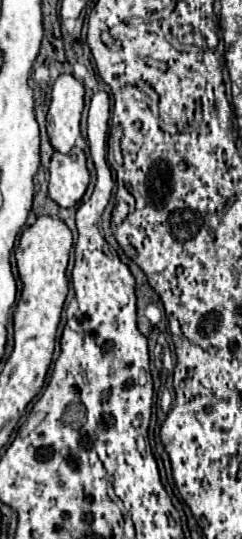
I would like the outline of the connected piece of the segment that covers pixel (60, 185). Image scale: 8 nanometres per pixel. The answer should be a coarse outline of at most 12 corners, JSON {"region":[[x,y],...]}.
{"region":[[85,152],[51,156],[49,196],[71,208],[89,186]]}

